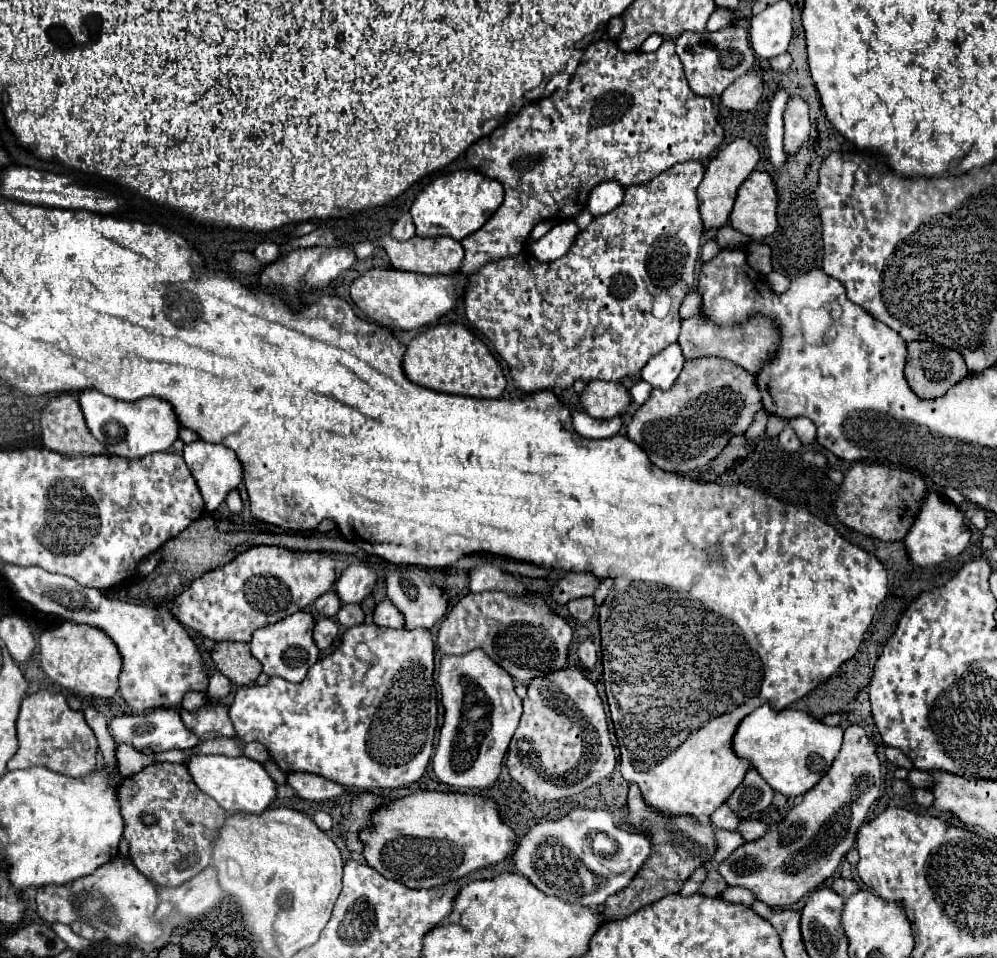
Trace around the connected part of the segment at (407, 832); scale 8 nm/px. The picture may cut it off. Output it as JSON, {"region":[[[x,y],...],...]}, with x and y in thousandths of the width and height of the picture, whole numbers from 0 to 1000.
{"region":[[[417,827],[381,843],[373,854],[375,864],[365,866],[365,871],[361,873],[365,875],[367,900],[387,916],[403,921],[409,927],[435,927],[457,921],[473,908],[481,908],[512,896],[518,887],[518,871],[510,860],[506,860],[497,835],[485,833],[481,829]]]}

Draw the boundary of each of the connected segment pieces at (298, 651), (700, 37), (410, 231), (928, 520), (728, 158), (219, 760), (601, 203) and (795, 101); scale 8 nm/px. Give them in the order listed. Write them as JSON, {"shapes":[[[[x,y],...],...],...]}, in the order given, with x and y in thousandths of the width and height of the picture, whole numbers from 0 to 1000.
{"shapes":[[[[297,639],[277,651],[259,656],[251,668],[251,676],[253,683],[263,691],[263,699],[269,706],[281,706],[285,710],[291,712],[301,712],[309,697],[313,693],[317,693],[317,689],[321,687],[321,678],[313,668],[313,658],[317,653],[317,647],[311,639]]],[[[730,27],[720,33],[684,33],[678,40],[678,56],[686,67],[686,75],[696,98],[714,104],[720,104],[724,96],[738,81],[748,77],[758,63],[750,42],[750,31],[744,27]]],[[[403,223],[401,225],[401,230],[393,236],[391,246],[397,248],[397,251],[401,251],[401,253],[407,253],[407,251],[411,251],[411,248],[417,246],[417,238],[415,238],[415,232],[413,232],[411,223]]],[[[931,511],[925,522],[927,524],[923,528],[923,537],[919,539],[919,545],[913,549],[913,553],[907,562],[907,570],[917,589],[939,591],[939,589],[965,577],[973,566],[975,555],[967,547],[967,537],[961,532],[961,528],[957,528],[955,524],[945,520],[941,514]]],[[[738,144],[732,148],[726,157],[722,157],[708,173],[708,184],[700,194],[700,209],[702,209],[702,223],[706,228],[708,238],[722,238],[730,232],[732,219],[738,209],[738,200],[742,192],[756,180],[758,171],[762,167],[760,154],[750,144]]],[[[195,789],[187,797],[191,808],[195,808],[195,816],[201,825],[205,825],[209,831],[213,831],[229,850],[235,848],[253,848],[263,850],[269,846],[269,841],[277,835],[277,816],[265,802],[265,797],[247,791],[247,789]]],[[[606,190],[606,194],[598,194],[598,198],[594,198],[590,207],[590,219],[598,228],[610,223],[624,211],[624,205],[626,205],[624,194],[618,194],[618,190]]],[[[792,102],[786,117],[786,154],[790,161],[798,159],[812,138],[810,111],[804,102]]]]}

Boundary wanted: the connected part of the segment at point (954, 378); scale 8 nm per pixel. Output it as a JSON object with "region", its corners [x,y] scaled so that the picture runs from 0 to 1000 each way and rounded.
{"region":[[[913,357],[911,359],[911,378],[909,378],[909,397],[913,401],[913,405],[923,413],[923,415],[941,415],[947,413],[957,401],[961,401],[963,397],[967,397],[971,392],[971,384],[967,374],[963,374],[963,370],[947,363],[947,361],[939,361],[937,357]]]}

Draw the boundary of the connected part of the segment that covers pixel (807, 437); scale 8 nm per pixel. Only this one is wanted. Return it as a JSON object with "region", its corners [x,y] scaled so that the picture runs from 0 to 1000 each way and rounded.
{"region":[[[794,436],[792,445],[804,463],[814,463],[818,459],[818,443],[812,436]]]}

